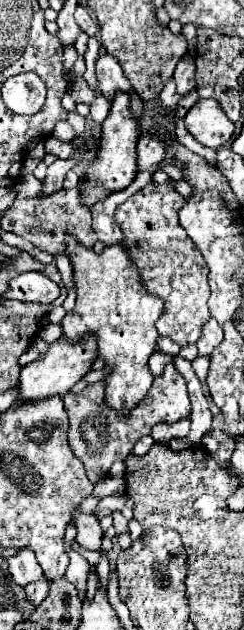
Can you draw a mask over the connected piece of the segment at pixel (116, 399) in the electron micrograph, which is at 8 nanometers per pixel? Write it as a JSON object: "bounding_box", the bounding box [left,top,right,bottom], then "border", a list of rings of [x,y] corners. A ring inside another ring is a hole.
{"bounding_box":[62,237,164,413],"border":[[[68,237],[66,239],[66,255],[74,269],[74,283],[76,283],[78,297],[76,297],[76,307],[70,313],[66,313],[66,317],[62,319],[64,335],[72,341],[76,341],[78,335],[86,333],[86,331],[96,337],[98,357],[102,357],[106,361],[106,367],[112,369],[112,373],[104,379],[106,381],[106,403],[112,409],[116,409],[118,413],[130,413],[130,409],[136,407],[136,403],[142,397],[146,397],[148,389],[152,387],[154,375],[150,373],[148,359],[154,353],[154,347],[158,341],[158,331],[156,331],[154,323],[162,315],[164,303],[162,303],[162,299],[148,293],[148,289],[142,283],[138,267],[134,267],[134,263],[130,259],[128,249],[120,243],[106,247],[102,253],[94,253],[94,249],[80,245],[74,237]]]}

